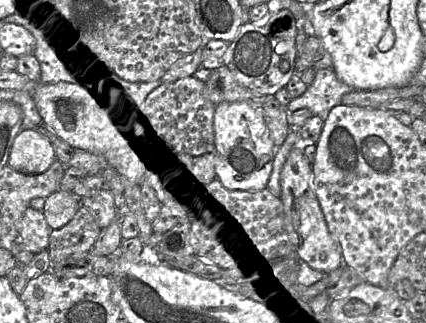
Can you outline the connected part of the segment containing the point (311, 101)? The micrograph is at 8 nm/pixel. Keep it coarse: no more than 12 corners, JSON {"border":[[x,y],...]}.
{"border":[[332,68],[318,69],[314,81],[287,109],[307,108],[325,120],[356,89]]}

